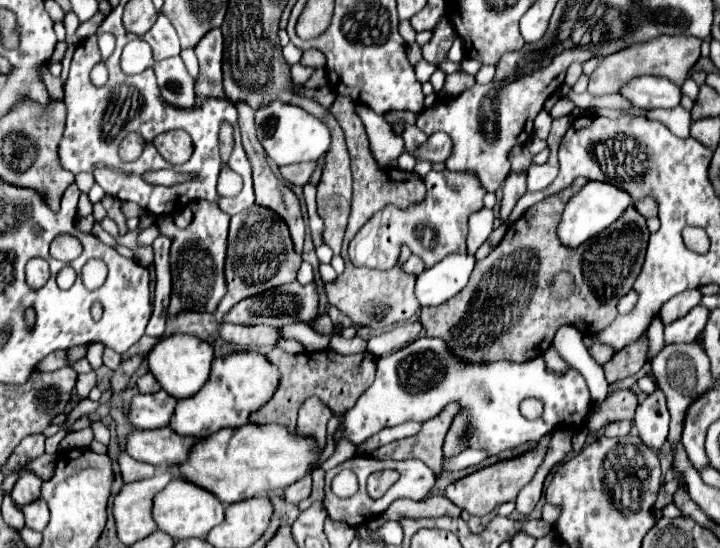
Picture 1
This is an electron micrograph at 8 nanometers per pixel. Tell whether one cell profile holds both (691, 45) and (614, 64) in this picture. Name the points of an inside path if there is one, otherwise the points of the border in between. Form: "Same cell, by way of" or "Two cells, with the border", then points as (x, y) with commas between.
Same cell, by way of (653, 56)

